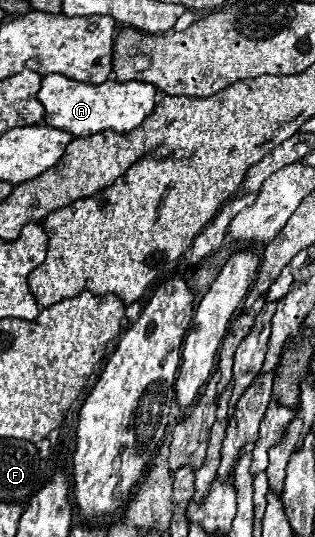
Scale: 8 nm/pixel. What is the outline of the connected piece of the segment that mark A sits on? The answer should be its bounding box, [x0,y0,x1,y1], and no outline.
[36,74,156,138]

